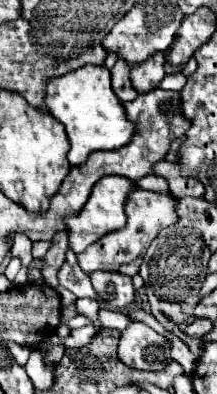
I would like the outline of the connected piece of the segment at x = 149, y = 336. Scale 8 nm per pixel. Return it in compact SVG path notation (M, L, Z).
M133 321L121 333L119 357L129 369L145 371L161 371L171 361L167 341L141 321Z

